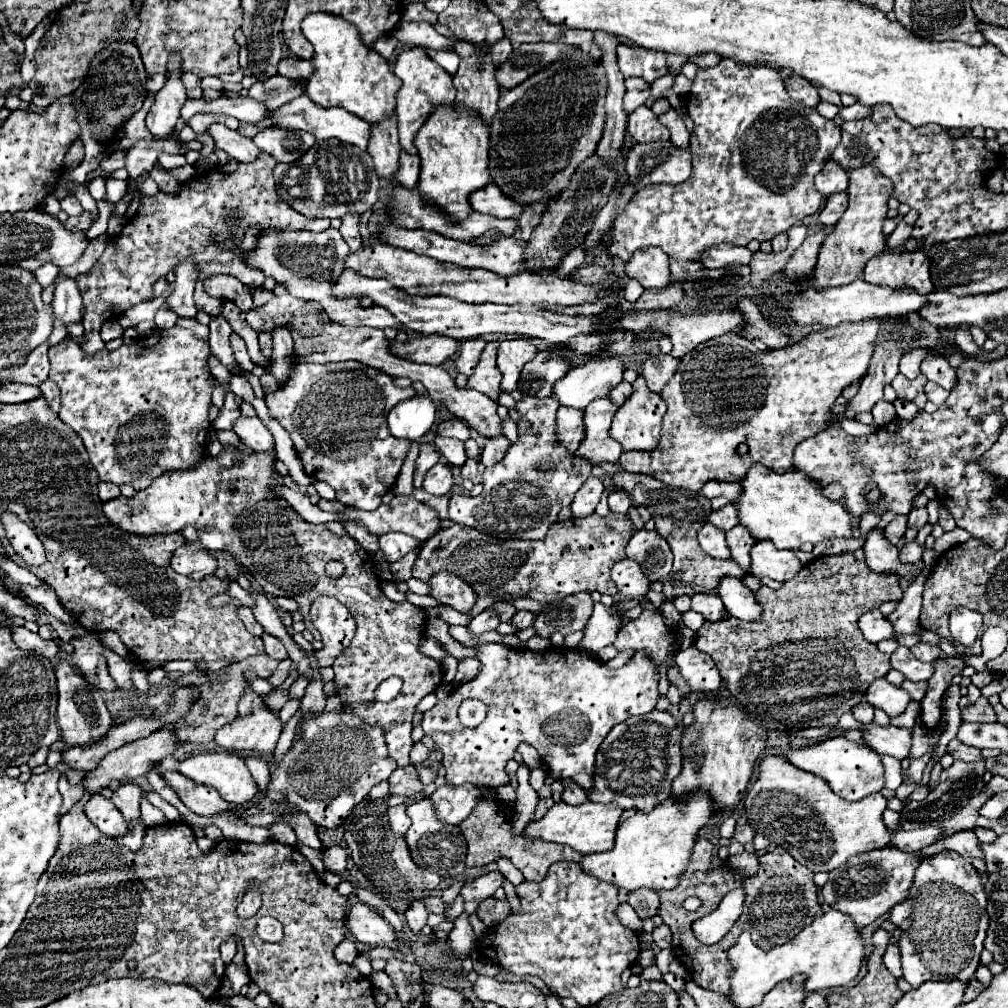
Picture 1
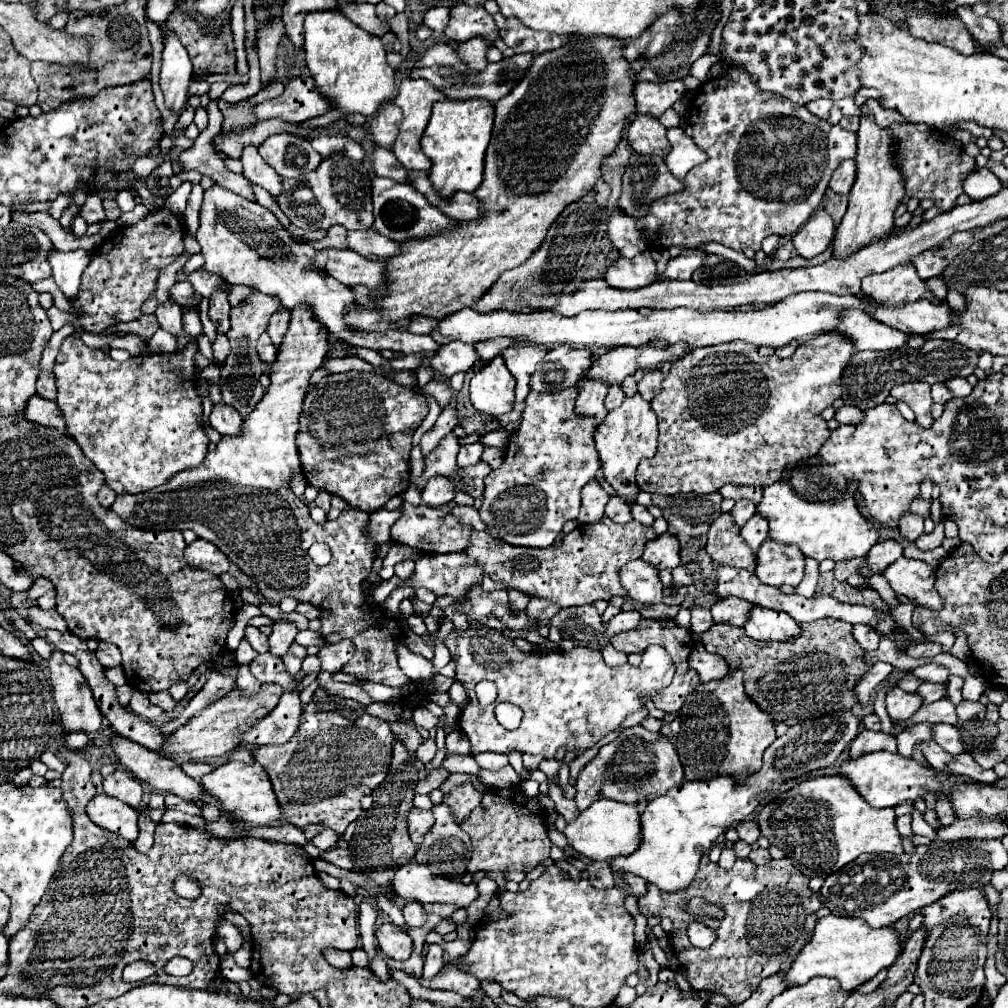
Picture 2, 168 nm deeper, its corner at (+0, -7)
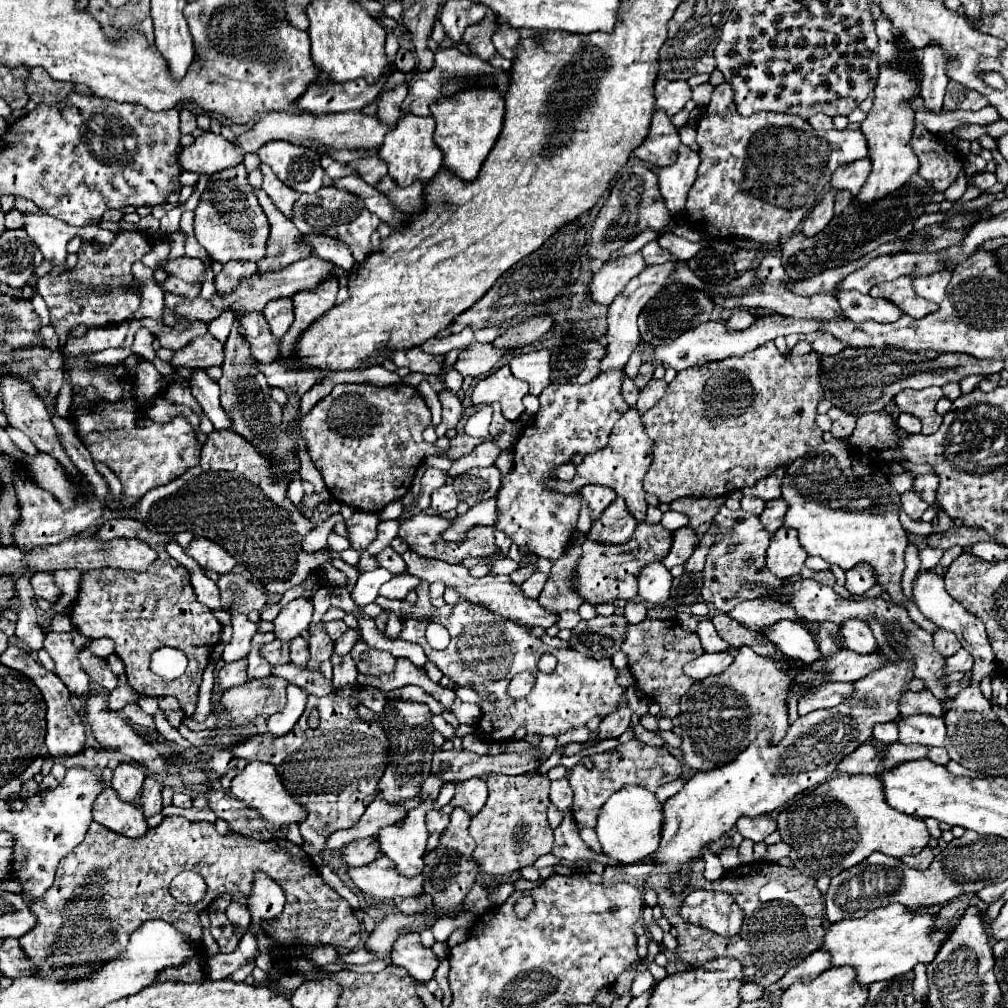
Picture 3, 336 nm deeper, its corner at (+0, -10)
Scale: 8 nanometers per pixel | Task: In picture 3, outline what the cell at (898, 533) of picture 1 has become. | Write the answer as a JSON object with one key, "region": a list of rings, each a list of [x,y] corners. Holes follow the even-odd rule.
{"region":[[[857,563],[853,569],[847,571],[847,585],[845,589],[853,595],[863,595],[867,593],[873,585],[877,583],[875,571],[867,563]],[[855,577],[855,579],[853,579]]]}

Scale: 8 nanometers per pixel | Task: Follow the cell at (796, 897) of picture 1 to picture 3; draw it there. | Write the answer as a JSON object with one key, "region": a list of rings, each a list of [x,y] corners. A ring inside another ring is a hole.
{"region":[[[751,863],[741,865],[731,873],[725,873],[717,881],[707,881],[701,873],[691,873],[687,887],[681,893],[673,893],[673,873],[651,875],[643,889],[657,893],[657,905],[663,917],[677,929],[677,957],[689,963],[693,969],[717,957],[735,957],[743,965],[745,983],[771,987],[791,967],[799,965],[807,955],[823,945],[823,917],[825,897],[815,887],[815,879],[801,875],[795,867],[783,867],[779,863]],[[693,889],[715,889],[729,893],[743,909],[745,919],[741,931],[735,937],[719,937],[707,929],[695,927],[679,917],[679,903]]]}

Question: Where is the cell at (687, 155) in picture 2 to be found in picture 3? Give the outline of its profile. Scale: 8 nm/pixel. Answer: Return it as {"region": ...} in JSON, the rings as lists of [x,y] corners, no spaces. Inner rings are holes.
{"region":[[[681,145],[677,161],[667,169],[659,169],[659,189],[671,215],[679,215],[683,211],[683,203],[687,199],[689,187],[697,177],[699,163],[699,153],[687,145]]]}

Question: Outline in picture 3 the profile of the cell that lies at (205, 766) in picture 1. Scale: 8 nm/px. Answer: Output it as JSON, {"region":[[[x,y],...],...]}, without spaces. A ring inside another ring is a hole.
{"region":[[[251,761],[247,763],[247,767],[243,771],[239,771],[233,781],[231,781],[231,793],[249,803],[251,809],[257,809],[259,815],[275,825],[289,825],[289,823],[301,823],[305,819],[305,811],[303,807],[299,807],[291,795],[287,793],[287,789],[283,787],[275,767],[271,763],[263,763],[263,761]]]}

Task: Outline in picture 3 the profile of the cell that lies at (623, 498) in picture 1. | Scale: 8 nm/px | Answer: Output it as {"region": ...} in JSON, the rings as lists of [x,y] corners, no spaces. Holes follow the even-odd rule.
{"region":[[[617,497],[601,515],[601,519],[593,521],[591,535],[603,543],[627,543],[635,531],[637,519],[631,517],[625,501]]]}

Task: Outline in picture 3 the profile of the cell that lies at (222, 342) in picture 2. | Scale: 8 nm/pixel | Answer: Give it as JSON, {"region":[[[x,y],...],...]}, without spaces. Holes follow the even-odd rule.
{"region":[[[213,335],[195,337],[187,347],[179,349],[171,359],[173,367],[219,367],[223,363],[223,343]]]}

